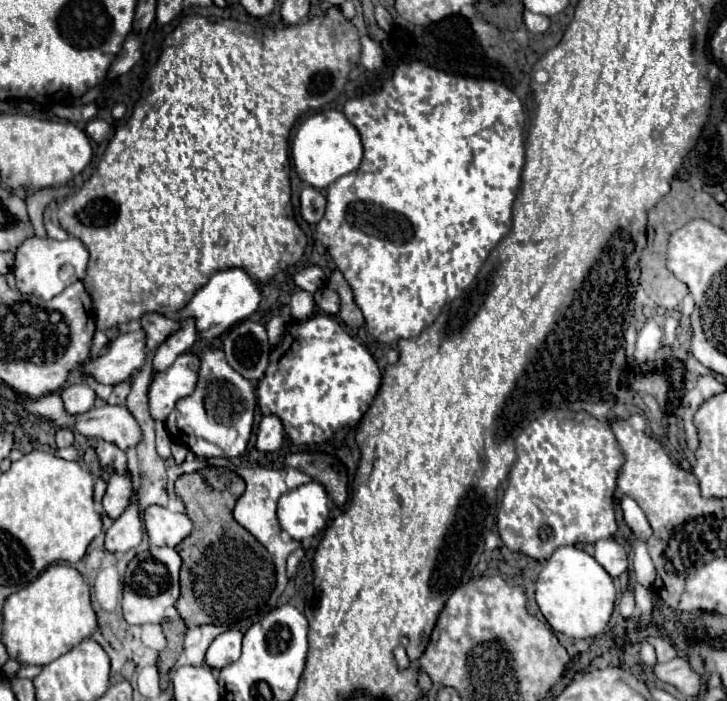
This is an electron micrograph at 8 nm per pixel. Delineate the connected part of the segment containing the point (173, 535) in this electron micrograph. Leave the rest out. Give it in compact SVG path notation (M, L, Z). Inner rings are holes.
M159 505L147 507L143 521L151 545L157 547L175 547L191 533L191 521L187 515L171 513Z

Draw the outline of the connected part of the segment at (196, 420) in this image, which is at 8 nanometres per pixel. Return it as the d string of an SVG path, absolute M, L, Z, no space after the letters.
M207 345L199 353L199 379L195 391L177 401L165 425L171 439L189 447L197 457L239 457L251 439L255 407L257 393L253 383L227 365L223 349Z

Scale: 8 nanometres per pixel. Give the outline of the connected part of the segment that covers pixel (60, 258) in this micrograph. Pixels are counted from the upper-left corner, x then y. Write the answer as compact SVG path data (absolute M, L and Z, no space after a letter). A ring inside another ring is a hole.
M31 237L15 253L13 275L17 279L17 289L21 293L29 293L29 295L35 295L35 297L41 297L41 299L53 299L67 285L81 281L85 277L87 261L89 261L87 247L75 237L69 237L65 241Z

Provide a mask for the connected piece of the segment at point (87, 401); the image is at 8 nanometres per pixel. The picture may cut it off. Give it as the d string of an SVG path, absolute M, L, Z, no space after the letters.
M77 383L61 391L61 399L69 413L83 413L91 409L95 403L95 397L97 397L95 391L87 383Z

